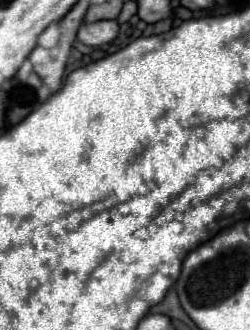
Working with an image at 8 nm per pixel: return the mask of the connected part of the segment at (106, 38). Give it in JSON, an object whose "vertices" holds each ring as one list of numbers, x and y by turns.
{"vertices":[[96,21,96,23,90,23,90,25,84,23,78,29,78,39,84,45,100,47,100,45,112,43,118,37,118,31,120,31,118,21]]}

